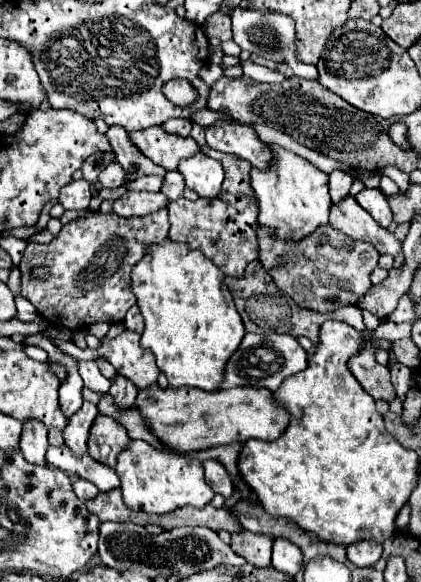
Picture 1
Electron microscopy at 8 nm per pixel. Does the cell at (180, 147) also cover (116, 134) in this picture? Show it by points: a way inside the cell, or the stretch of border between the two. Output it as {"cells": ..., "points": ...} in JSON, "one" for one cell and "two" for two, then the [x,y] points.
{"cells":"two","points":[[129,132],[130,138],[137,146],[137,149],[140,149],[140,152],[152,160],[154,164],[161,166],[167,171]]}

